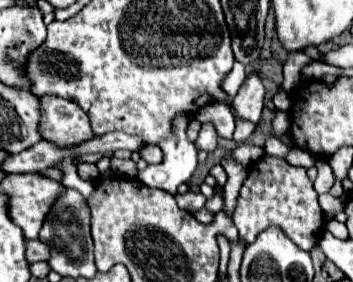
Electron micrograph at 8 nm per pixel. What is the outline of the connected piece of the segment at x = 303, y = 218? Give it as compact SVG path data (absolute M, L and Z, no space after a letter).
M263 156L261 160L249 166L249 176L243 182L237 198L233 222L239 230L241 240L245 240L247 244L253 242L259 232L275 224L275 226L281 226L283 232L301 250L311 250L321 238L323 226L325 226L323 210L319 208L317 192L313 188L313 182L307 176L307 170L295 168L287 164L283 158L271 158L271 156Z

